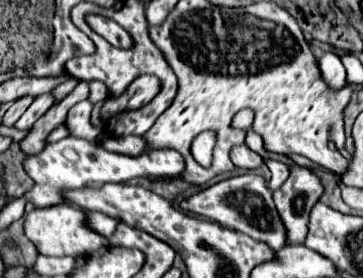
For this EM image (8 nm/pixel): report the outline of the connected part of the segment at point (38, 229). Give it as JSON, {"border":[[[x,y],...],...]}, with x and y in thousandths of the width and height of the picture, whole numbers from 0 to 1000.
{"border":[[[196,734],[96,748],[69,784],[69,842],[80,863],[96,871],[96,885],[107,892],[107,914],[124,914],[124,921],[240,921],[273,885],[300,878],[289,849],[278,849],[240,806],[240,770]]]}

